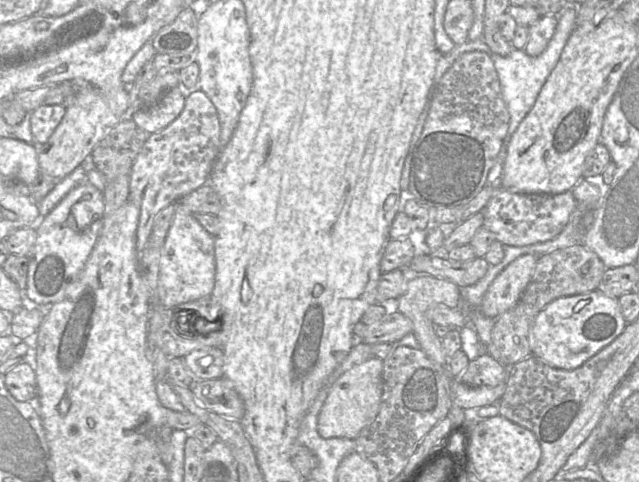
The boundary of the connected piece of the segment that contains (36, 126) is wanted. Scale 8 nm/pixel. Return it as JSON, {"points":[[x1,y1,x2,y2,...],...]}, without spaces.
{"points":[[42,104,30,113,30,128,35,145,46,143,65,115,61,105]]}

